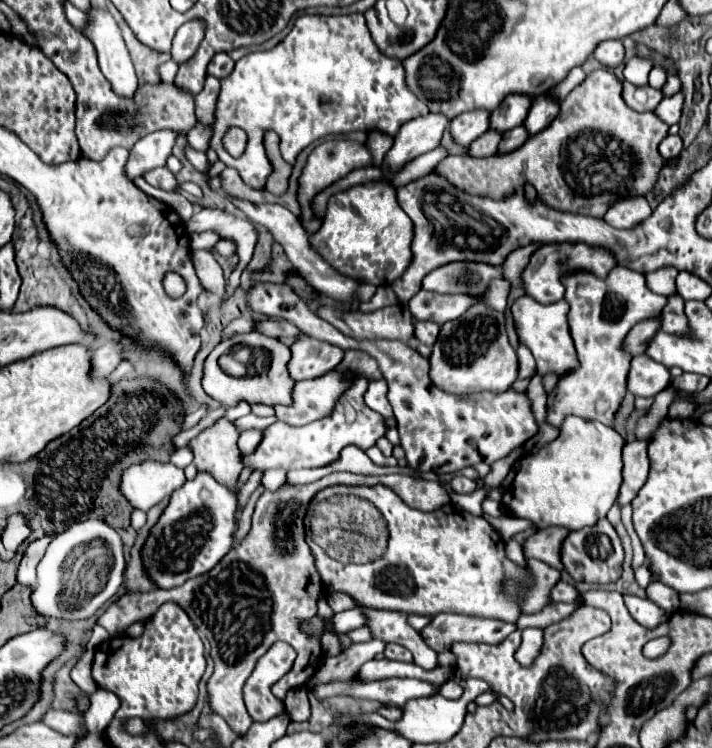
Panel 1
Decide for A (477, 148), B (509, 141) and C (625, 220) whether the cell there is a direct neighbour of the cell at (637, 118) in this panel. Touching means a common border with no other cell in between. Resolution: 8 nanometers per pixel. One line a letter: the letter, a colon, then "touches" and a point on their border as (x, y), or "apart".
A: touches (482, 156)
B: touches (517, 148)
C: touches (620, 199)

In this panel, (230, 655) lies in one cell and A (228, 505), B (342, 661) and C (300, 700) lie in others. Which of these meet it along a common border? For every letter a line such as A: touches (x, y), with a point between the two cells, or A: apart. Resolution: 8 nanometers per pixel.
A: touches (202, 573)
B: touches (318, 664)
C: touches (291, 689)

